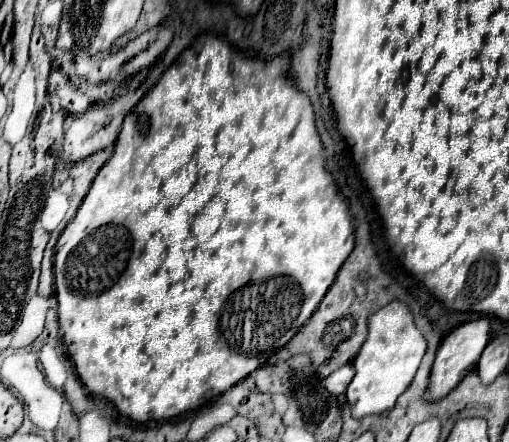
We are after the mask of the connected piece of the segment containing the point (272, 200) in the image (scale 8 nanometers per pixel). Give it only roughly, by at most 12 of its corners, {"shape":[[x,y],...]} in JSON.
{"shape":[[202,35],[56,243],[90,395],[170,421],[354,249],[306,93]]}

